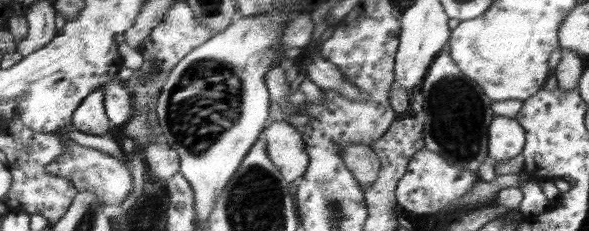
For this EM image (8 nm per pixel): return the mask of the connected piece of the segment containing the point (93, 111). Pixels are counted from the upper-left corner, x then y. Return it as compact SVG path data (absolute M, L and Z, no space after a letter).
M101 86L82 103L74 117L73 124L77 130L99 135L110 133L106 99L107 86Z

